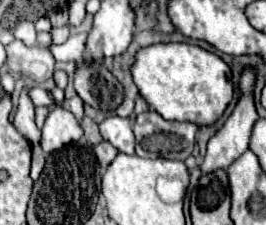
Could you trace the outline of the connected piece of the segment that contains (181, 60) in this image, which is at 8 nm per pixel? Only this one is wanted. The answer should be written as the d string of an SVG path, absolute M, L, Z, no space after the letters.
M152 44L136 54L134 82L142 98L166 120L188 120L212 126L234 98L230 66L216 54L194 44Z

